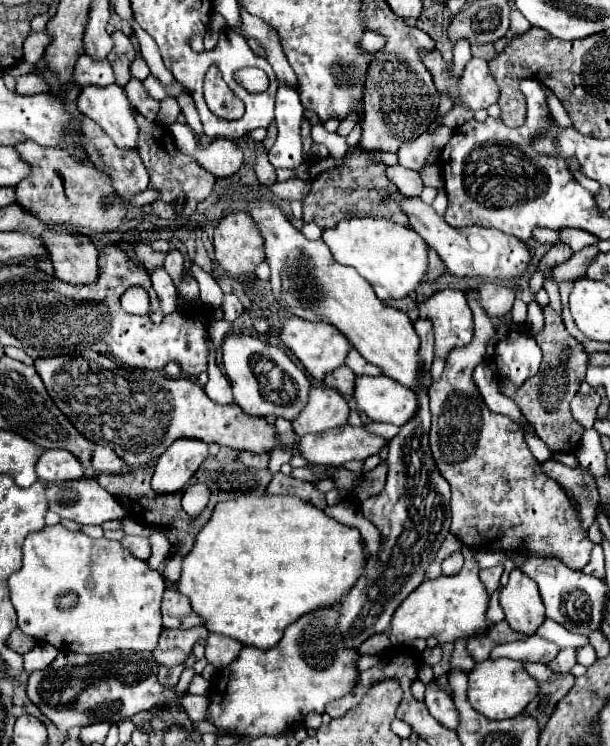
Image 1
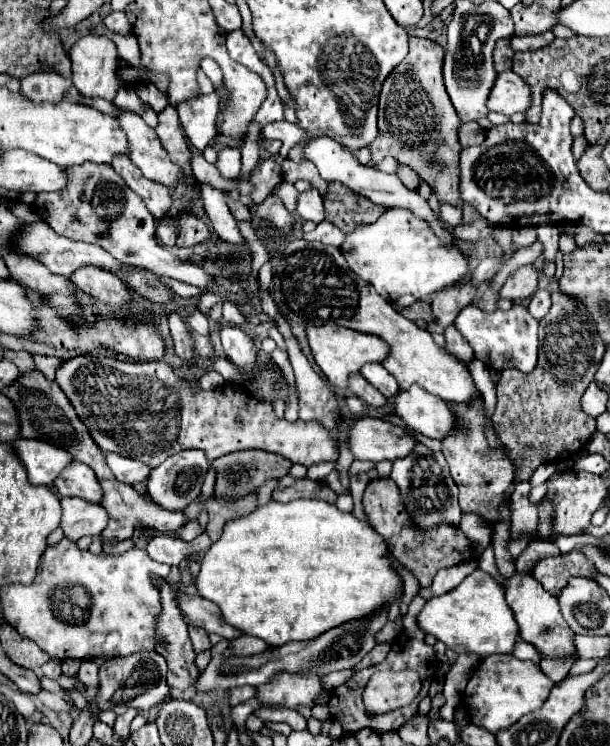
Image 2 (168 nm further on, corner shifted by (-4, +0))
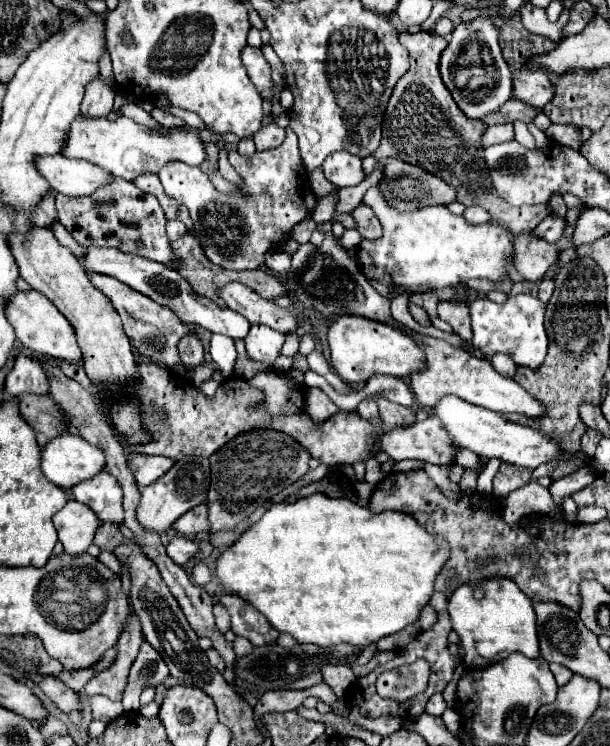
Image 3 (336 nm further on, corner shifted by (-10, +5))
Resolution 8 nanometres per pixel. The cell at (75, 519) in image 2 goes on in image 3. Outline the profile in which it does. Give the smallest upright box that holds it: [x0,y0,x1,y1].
[54,500,100,556]

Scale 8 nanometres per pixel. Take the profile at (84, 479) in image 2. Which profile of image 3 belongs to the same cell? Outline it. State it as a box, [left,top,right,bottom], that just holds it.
[70,472,122,524]

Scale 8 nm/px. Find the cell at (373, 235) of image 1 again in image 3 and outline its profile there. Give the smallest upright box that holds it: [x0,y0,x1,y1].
[356,188,514,290]

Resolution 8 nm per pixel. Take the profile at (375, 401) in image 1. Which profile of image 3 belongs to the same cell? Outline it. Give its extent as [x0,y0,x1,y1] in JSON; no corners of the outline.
[432,396,574,480]

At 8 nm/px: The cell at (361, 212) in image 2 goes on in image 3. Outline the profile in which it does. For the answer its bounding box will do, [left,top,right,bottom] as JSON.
[352,202,382,240]

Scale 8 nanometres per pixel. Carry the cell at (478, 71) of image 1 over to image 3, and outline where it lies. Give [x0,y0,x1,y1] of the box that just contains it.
[512,68,554,108]

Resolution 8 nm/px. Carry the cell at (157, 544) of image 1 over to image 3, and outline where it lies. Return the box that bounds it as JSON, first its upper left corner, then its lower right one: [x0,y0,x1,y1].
[220,594,278,646]

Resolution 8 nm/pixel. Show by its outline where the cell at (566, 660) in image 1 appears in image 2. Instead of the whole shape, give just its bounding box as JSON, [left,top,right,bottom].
[540,659,572,683]

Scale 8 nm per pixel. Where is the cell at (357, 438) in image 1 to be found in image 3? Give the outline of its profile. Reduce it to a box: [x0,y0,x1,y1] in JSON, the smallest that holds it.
[380,416,454,464]

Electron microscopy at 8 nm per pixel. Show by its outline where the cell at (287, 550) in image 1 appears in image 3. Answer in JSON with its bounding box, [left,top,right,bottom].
[214,494,448,648]

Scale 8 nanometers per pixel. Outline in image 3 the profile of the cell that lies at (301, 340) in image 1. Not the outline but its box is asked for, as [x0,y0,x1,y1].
[328,316,424,384]

